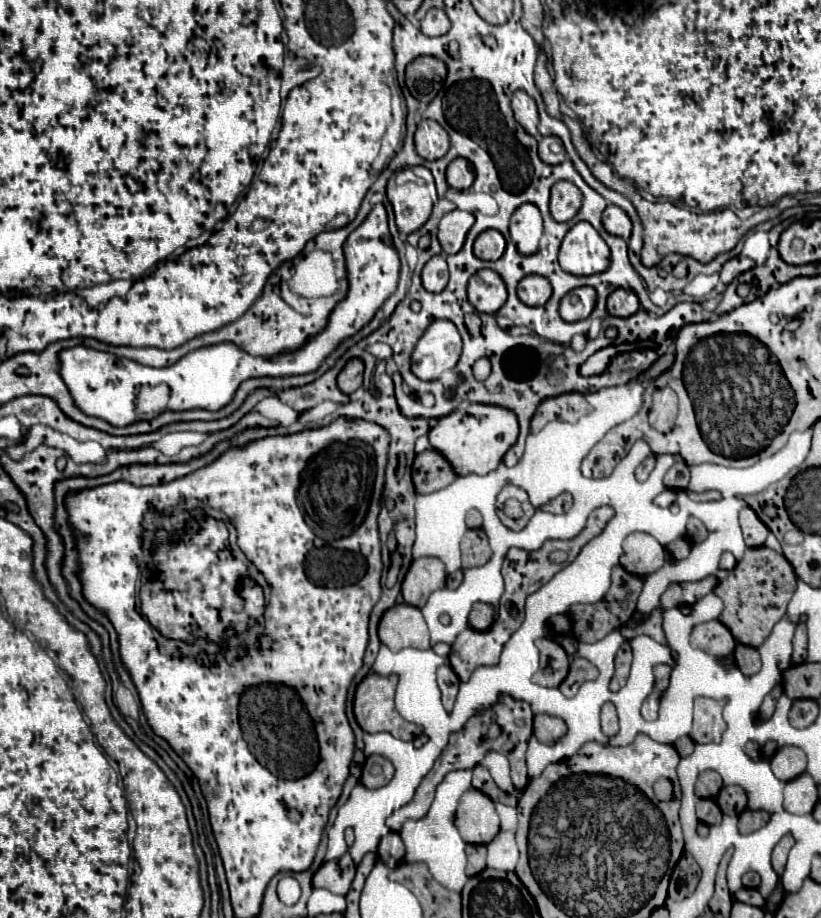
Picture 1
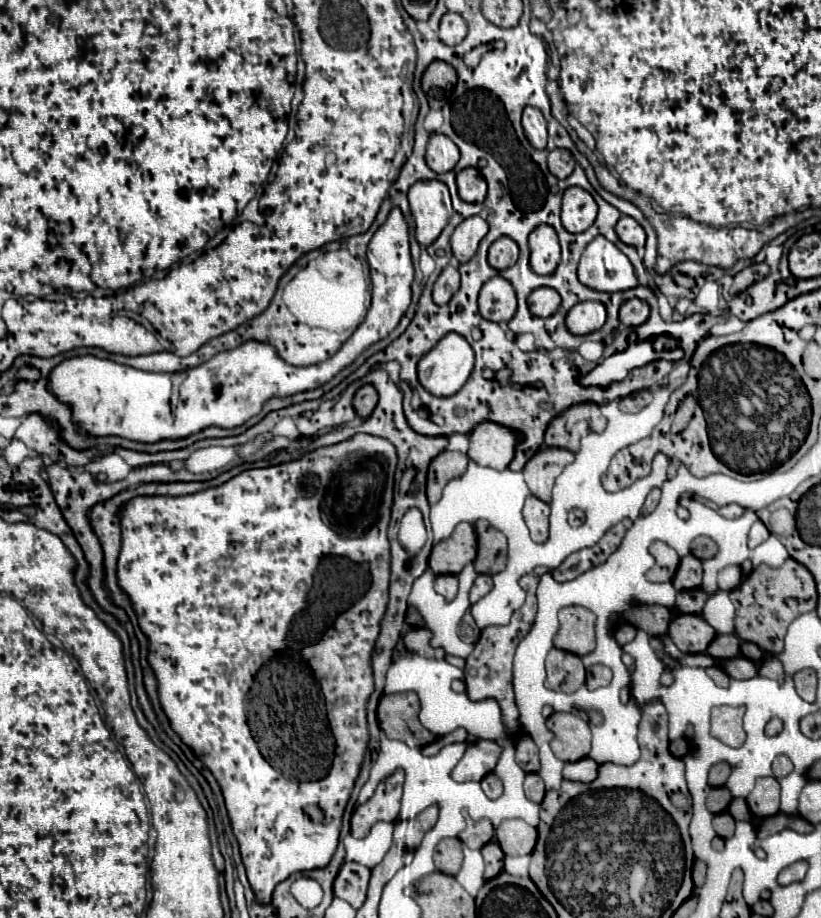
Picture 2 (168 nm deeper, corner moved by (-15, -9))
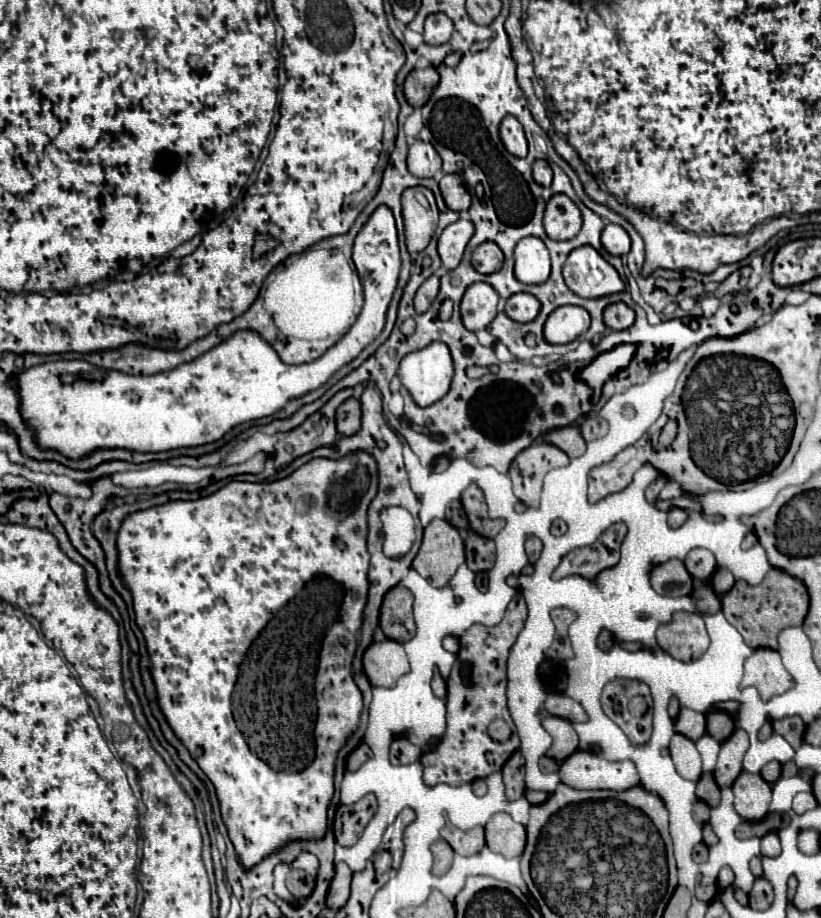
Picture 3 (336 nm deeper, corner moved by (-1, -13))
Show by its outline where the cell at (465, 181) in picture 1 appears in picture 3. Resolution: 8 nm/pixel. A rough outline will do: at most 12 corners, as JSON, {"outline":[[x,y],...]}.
{"outline":[[445,175],[439,189],[449,209],[465,211],[471,195],[461,175]]}

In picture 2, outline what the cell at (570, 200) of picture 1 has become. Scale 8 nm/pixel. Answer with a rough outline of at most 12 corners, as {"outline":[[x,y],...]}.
{"outline":[[581,187],[563,195],[561,221],[583,233],[597,217],[595,199]]}

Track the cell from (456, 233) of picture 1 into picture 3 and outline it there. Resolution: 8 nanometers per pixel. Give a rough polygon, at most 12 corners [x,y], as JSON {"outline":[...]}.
{"outline":[[471,221],[447,225],[439,237],[439,255],[447,271],[461,263],[473,237]]}

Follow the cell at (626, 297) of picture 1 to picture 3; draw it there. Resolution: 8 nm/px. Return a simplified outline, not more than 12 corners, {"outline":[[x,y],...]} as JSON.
{"outline":[[623,301],[603,311],[609,329],[627,329],[635,321],[635,311]]}

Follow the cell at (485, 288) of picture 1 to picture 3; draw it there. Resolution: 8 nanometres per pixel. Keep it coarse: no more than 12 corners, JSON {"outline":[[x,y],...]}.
{"outline":[[473,283],[461,301],[469,331],[485,329],[497,315],[499,295]]}

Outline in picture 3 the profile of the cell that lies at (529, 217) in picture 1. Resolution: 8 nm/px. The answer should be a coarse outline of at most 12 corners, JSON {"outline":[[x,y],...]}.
{"outline":[[525,237],[515,247],[515,277],[545,283],[551,259],[545,243]]}

